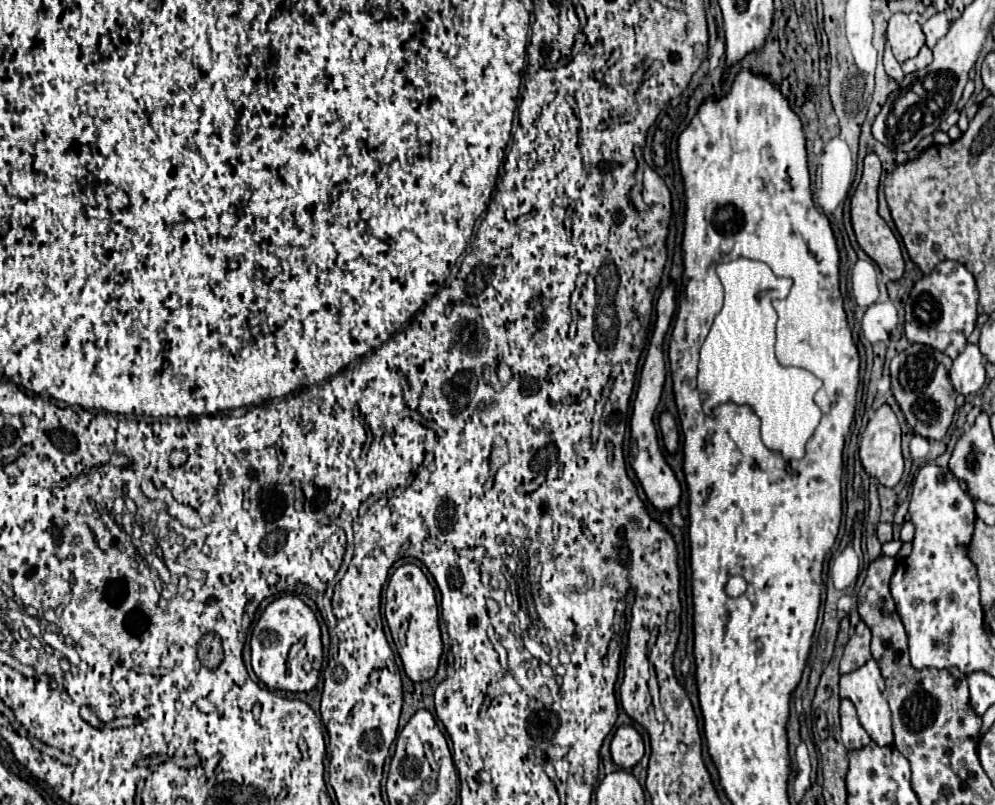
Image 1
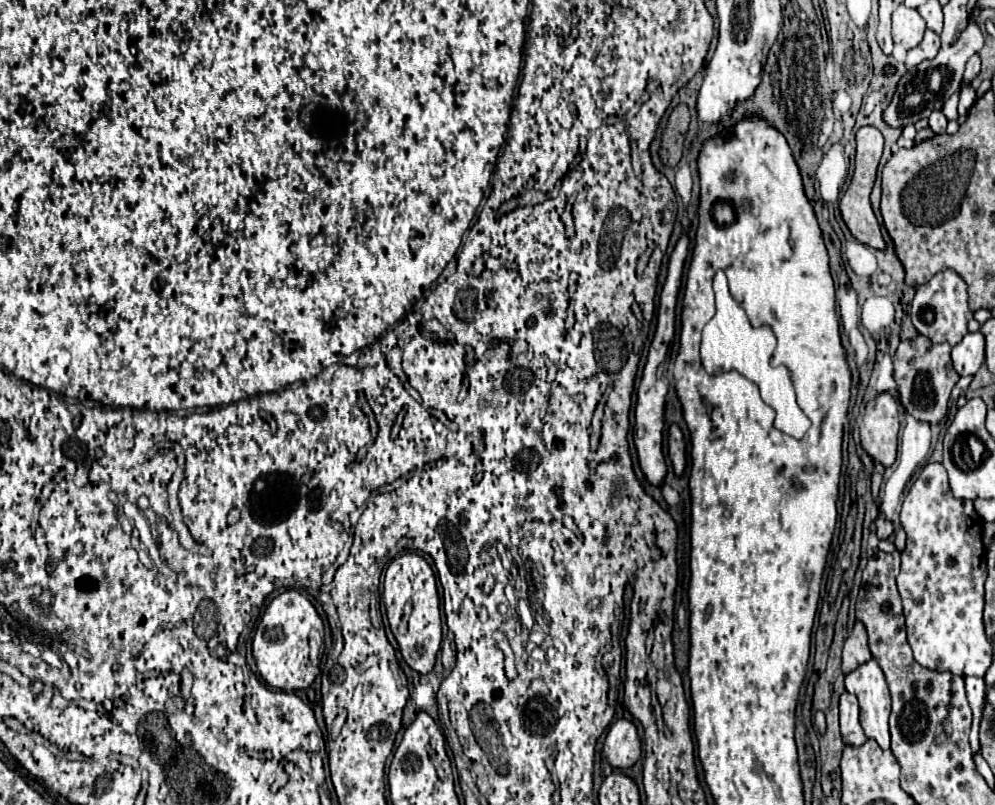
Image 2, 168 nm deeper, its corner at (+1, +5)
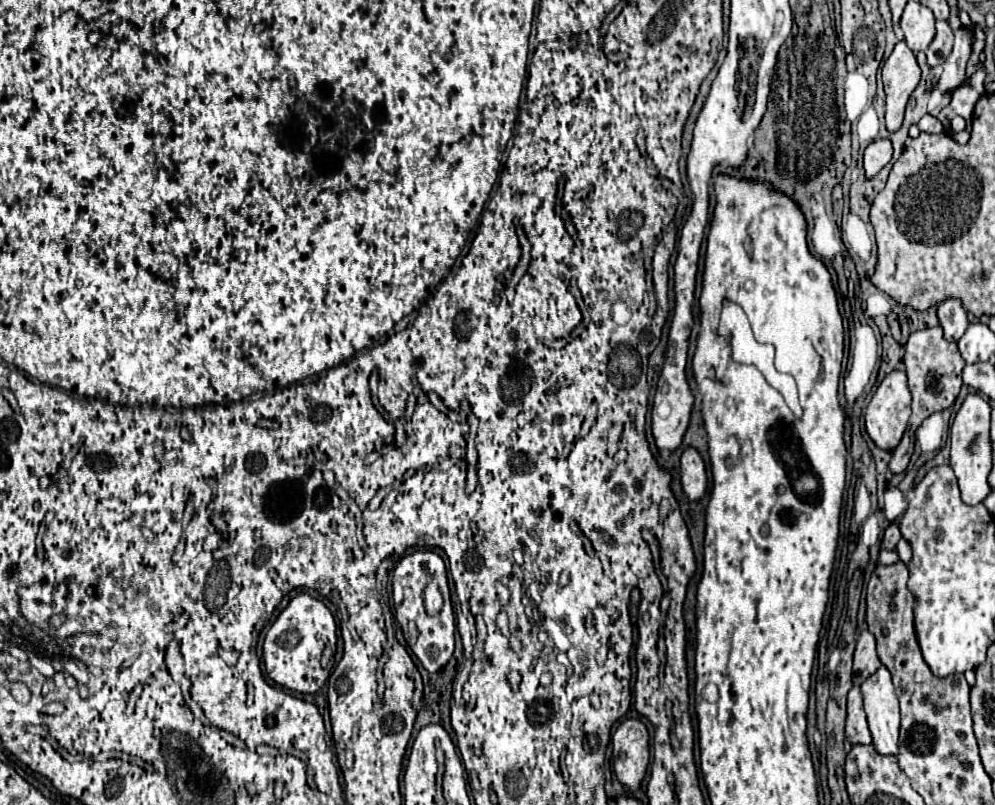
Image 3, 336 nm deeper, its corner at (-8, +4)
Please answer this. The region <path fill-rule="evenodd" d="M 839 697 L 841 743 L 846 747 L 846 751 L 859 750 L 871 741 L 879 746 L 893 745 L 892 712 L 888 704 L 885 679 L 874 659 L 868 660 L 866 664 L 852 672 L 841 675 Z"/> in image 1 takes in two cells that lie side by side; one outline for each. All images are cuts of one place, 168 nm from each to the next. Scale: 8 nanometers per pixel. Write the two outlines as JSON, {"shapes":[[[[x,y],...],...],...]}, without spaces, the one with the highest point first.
{"shapes":[[[[874,659],[868,660],[860,668],[841,675],[839,681],[840,699],[848,699],[854,704],[862,727],[870,735],[870,739],[879,746],[893,745],[892,715],[887,699],[885,679],[882,676],[878,663]]],[[[841,699],[839,719],[841,743],[846,747],[846,751],[859,750],[871,742],[870,735],[860,724],[857,710],[850,700]]]]}

